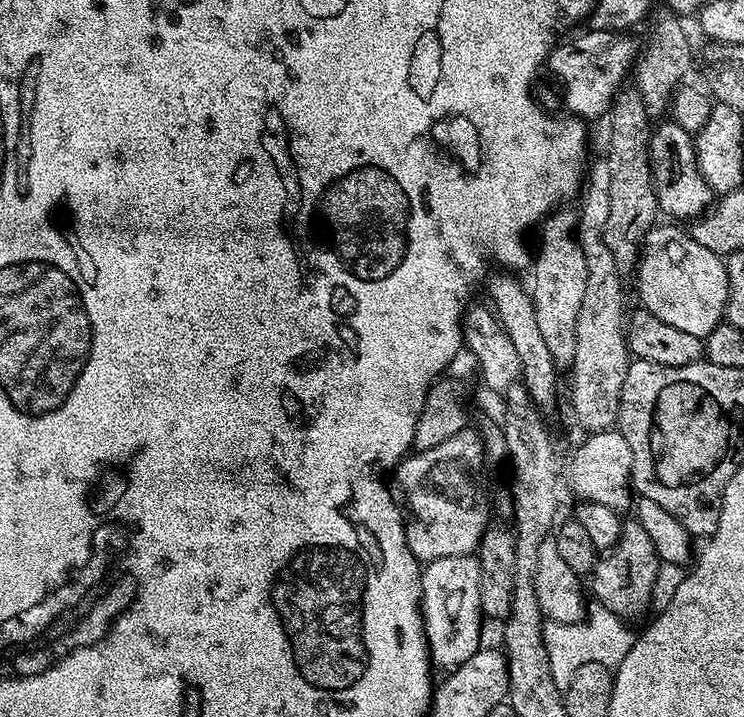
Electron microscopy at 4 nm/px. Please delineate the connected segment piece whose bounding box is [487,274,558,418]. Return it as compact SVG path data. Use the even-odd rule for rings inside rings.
M500 274L504 276L487 277L488 296L491 307L494 309L496 318L500 321L506 335L513 342L515 349L521 356L522 386L528 390L532 398L533 407L540 413L541 417L549 418L556 412L556 371L558 366L550 354L550 349L538 331L538 318L532 305L532 297L529 289L524 288L515 280L515 275Z

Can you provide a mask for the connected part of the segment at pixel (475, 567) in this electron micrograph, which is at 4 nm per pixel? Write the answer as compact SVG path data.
M475 555L434 558L423 565L420 573L420 614L424 617L424 633L428 639L428 655L437 669L456 668L470 654L481 648L480 640L480 561Z

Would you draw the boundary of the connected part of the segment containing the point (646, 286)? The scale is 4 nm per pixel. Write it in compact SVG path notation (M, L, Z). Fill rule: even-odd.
M672 222L652 227L646 232L642 247L639 249L639 261L634 268L636 274L636 292L640 295L643 311L662 318L662 322L682 330L685 334L706 338L725 319L724 307L728 305L728 275L723 259L700 245L687 231L684 232Z

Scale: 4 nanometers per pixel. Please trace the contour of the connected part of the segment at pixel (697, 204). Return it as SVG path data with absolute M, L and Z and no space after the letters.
M673 120L658 125L650 135L650 170L659 211L672 220L697 219L713 203L714 193L697 166L695 139Z

